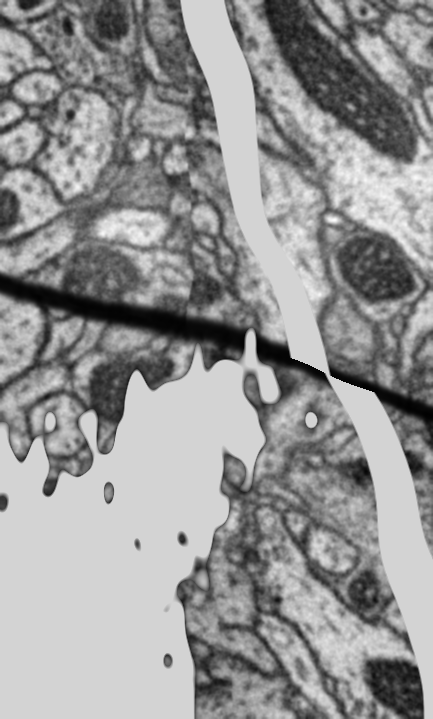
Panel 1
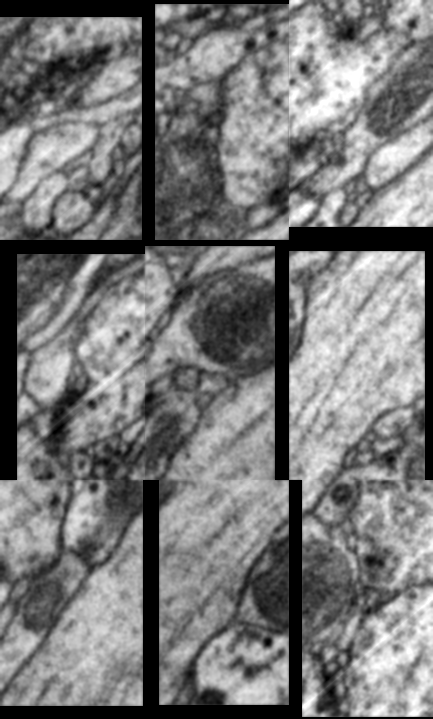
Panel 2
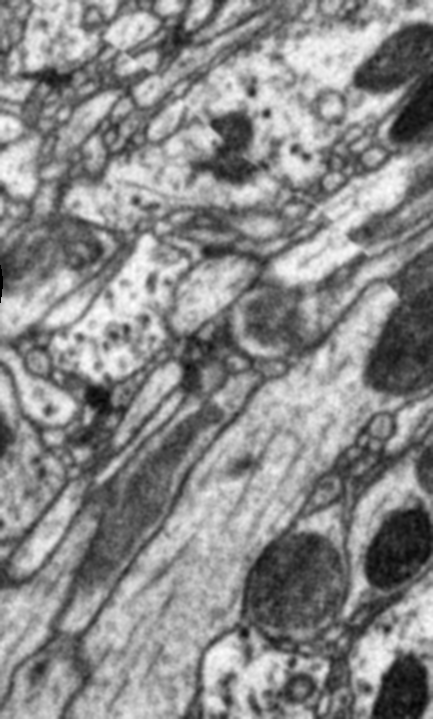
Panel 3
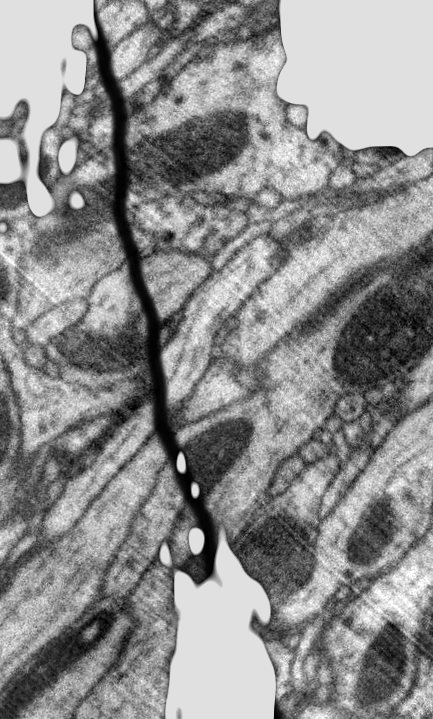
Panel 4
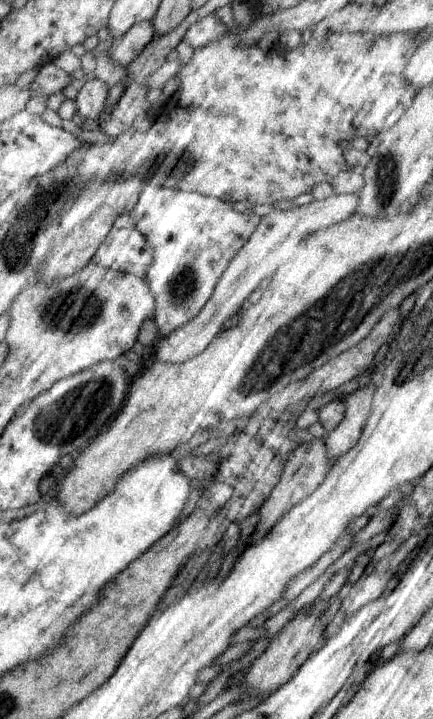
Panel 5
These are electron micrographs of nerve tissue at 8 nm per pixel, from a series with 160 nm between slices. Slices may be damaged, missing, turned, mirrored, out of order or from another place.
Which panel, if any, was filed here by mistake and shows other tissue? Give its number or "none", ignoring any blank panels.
1

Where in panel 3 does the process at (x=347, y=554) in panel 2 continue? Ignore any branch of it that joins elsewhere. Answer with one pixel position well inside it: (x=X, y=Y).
(x=298, y=590)

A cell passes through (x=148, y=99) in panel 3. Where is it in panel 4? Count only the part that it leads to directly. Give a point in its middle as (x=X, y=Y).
(x=131, y=55)

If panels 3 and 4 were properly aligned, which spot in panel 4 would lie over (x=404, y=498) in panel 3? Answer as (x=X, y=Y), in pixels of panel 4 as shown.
(x=376, y=481)

